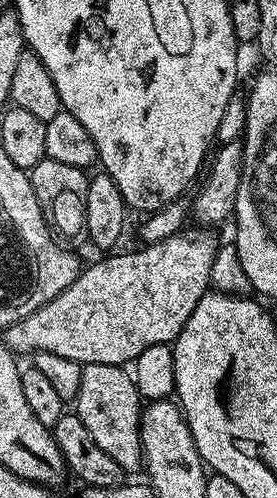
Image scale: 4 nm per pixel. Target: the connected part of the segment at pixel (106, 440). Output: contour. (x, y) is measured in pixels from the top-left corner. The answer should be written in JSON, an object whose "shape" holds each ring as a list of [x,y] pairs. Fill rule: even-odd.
{"shape":[[[93,363],[83,366],[81,387],[73,402],[73,411],[85,423],[89,435],[124,471],[139,469],[141,450],[139,447],[139,418],[141,398],[135,378],[124,366]]]}

